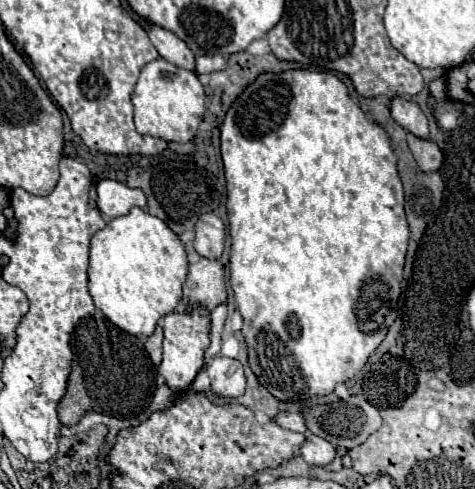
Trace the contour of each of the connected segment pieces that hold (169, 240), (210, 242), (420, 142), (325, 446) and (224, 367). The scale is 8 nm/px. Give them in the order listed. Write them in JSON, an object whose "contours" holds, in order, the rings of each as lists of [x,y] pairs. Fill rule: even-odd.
{"contours":[[[[132,207],[128,215],[112,219],[90,239],[90,297],[108,321],[130,335],[148,337],[154,333],[156,323],[180,303],[186,275],[186,251],[178,235],[162,219],[140,207]]],[[[206,213],[196,223],[196,239],[194,249],[208,259],[218,259],[224,249],[224,223],[214,215]]],[[[408,133],[408,147],[418,163],[418,167],[426,173],[434,173],[442,165],[442,151],[440,147],[430,139],[418,139],[412,133]]],[[[306,433],[306,443],[300,447],[300,455],[312,467],[326,467],[336,457],[336,447],[318,435]]],[[[214,357],[206,365],[206,373],[210,377],[210,389],[216,397],[224,399],[236,399],[242,395],[246,387],[244,379],[244,369],[240,361],[228,359],[228,357]]]]}

